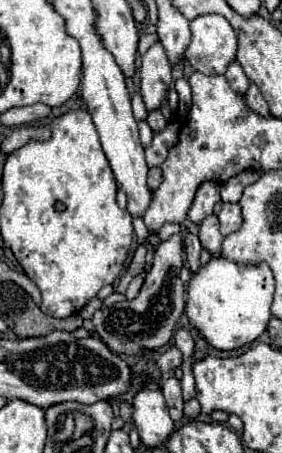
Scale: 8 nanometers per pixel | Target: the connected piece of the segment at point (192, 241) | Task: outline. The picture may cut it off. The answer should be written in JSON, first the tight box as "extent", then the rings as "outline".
{"extent":[183,233,201,271],"outline":[[[187,233],[185,235],[185,241],[183,241],[183,247],[185,247],[185,253],[187,253],[189,269],[191,271],[197,271],[199,269],[199,253],[201,253],[199,237],[195,233]]]}

